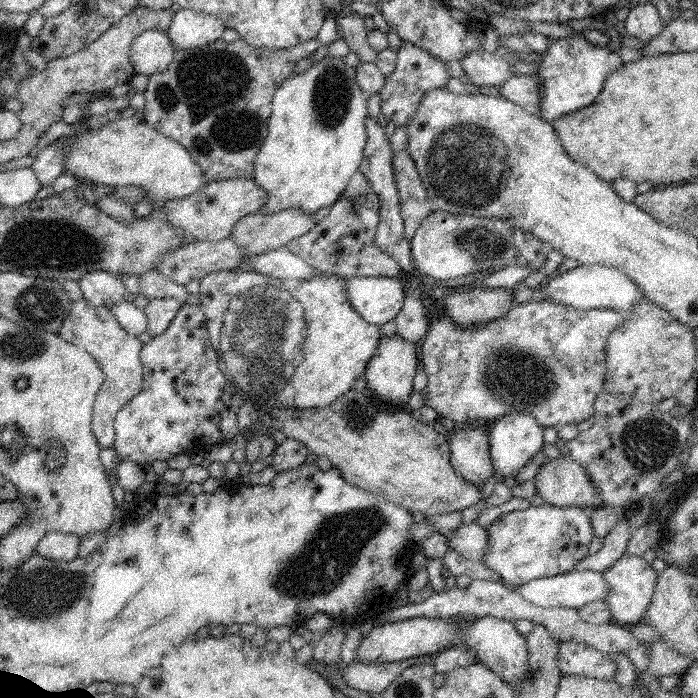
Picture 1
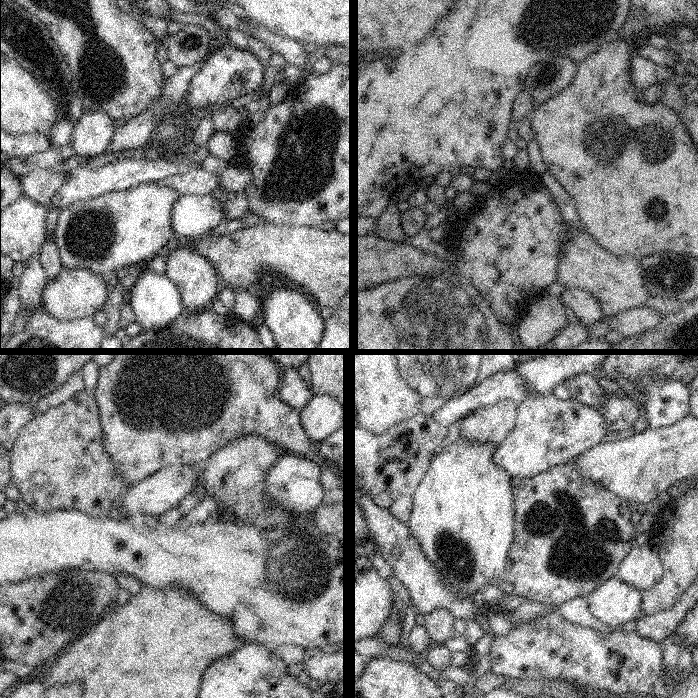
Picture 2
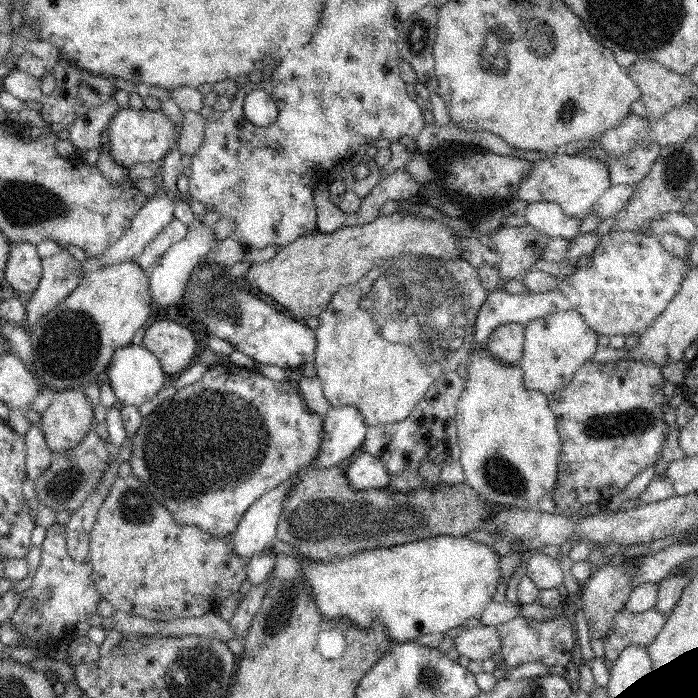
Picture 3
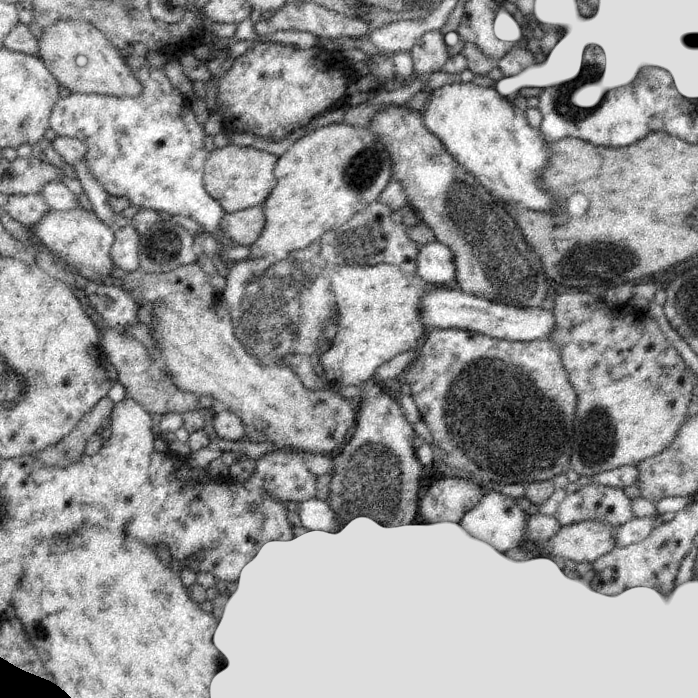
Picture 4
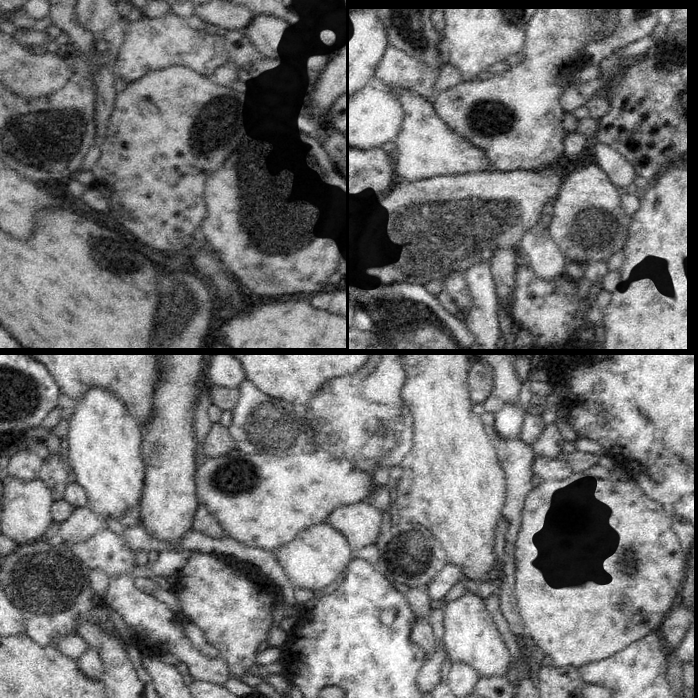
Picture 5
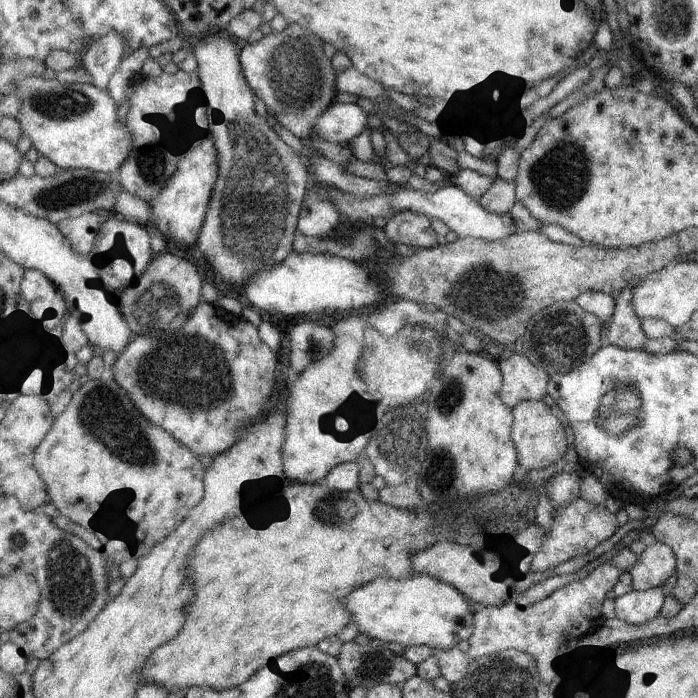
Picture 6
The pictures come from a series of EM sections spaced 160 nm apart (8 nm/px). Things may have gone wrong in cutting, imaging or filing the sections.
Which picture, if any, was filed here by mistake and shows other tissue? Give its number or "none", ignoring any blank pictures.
none

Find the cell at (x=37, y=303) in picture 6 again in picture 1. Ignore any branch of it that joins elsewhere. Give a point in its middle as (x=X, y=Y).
(x=629, y=580)

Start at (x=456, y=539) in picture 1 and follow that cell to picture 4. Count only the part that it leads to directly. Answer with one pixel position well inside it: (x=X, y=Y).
(x=317, y=516)

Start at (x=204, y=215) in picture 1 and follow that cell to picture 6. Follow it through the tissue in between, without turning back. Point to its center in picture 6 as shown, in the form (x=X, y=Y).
(x=540, y=441)

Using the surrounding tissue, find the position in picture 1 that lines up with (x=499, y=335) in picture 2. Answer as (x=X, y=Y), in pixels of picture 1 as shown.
(x=211, y=313)

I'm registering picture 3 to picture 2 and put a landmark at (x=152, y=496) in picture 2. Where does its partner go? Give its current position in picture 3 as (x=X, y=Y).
(x=229, y=554)

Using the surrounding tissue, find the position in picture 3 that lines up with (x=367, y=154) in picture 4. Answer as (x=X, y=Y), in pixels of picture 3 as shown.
(x=502, y=471)

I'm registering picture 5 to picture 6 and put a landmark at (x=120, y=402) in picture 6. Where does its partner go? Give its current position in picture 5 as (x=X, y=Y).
(x=237, y=140)

